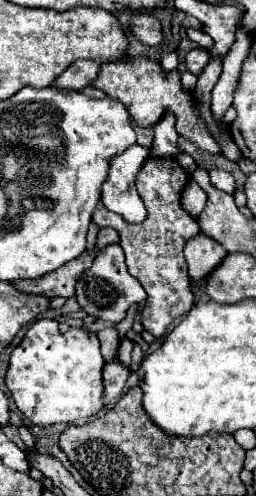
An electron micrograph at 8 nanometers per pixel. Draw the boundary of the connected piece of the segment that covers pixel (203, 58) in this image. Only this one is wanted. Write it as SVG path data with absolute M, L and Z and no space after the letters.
M203 48L191 50L191 52L187 54L187 58L185 58L187 70L193 72L195 76L199 76L199 74L203 72L203 68L207 66L207 62L209 62L209 54L207 54L207 50L203 50Z

